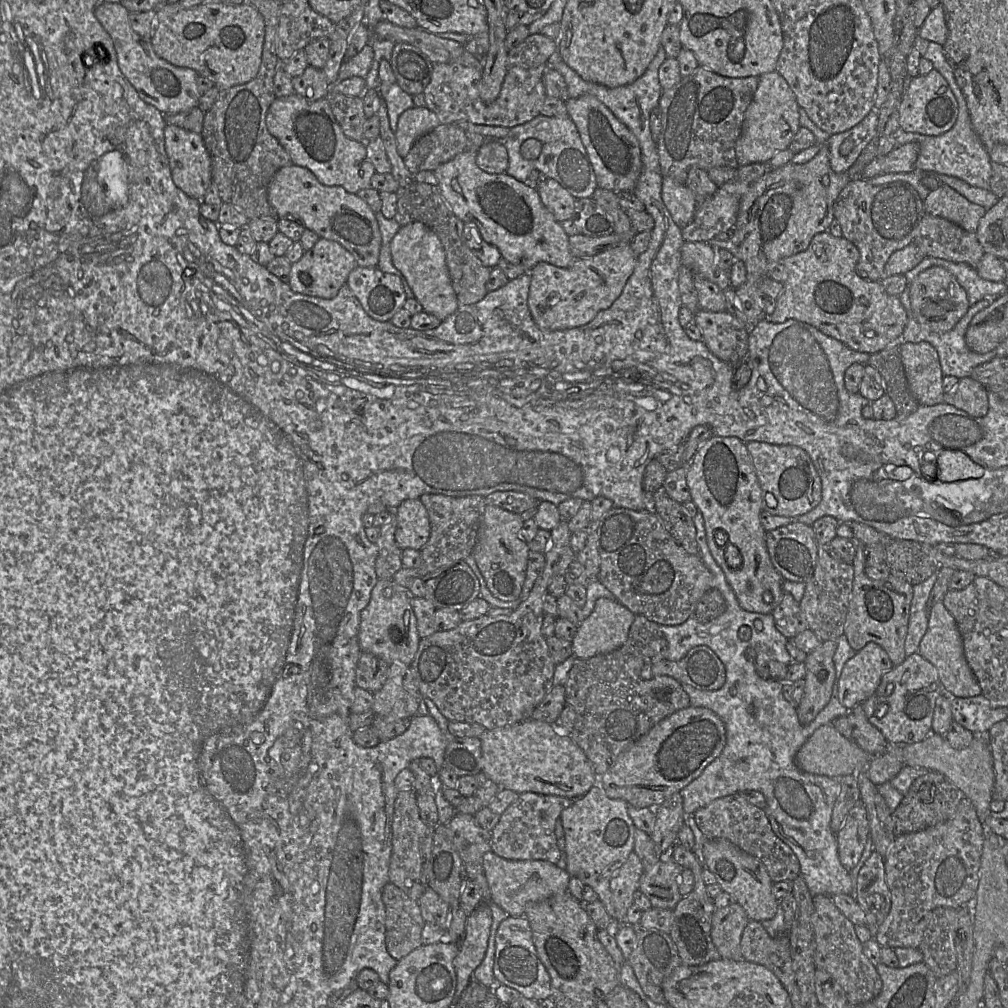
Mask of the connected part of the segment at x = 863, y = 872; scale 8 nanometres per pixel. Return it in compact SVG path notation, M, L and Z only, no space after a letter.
M875 850L857 874L854 897L865 912L866 926L874 938L891 908L883 857Z

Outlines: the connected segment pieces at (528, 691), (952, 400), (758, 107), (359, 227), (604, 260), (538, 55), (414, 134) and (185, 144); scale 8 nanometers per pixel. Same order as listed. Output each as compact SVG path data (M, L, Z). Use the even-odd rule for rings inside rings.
M562 520L560 523L551 530L551 543L545 552L546 563L542 573L538 576L535 581L529 596L523 601L518 608L513 610L510 614L503 614L497 616L482 615L474 620L461 621L461 623L454 629L448 631L436 631L434 634L421 638L415 657L410 664L412 670L415 672L415 680L417 682L419 693L421 696L426 696L431 699L437 706L439 711L449 720L467 723L478 723L483 725L486 729L501 728L509 725L518 724L524 720L532 718L532 714L536 707L542 702L546 694L554 686L553 675L555 664L551 659L548 651L546 639L544 638L541 628L543 623L543 597L548 593L548 587L551 581L557 576L565 576L567 569L571 562L575 559L575 554L571 548L570 543L571 532L567 521Z
M964 377L953 391L945 394L944 402L971 416L982 417L989 410L988 389L972 377Z
M777 70L759 76L757 90L745 112L742 132L735 145L738 165L767 163L776 153L787 149L801 127L799 107L795 94Z
M295 164L279 169L268 185L268 200L278 218L294 220L320 237L345 247L360 267L376 267L382 236L375 213L357 194L322 184L307 168Z
M621 241L590 258L576 259L565 268L547 262L537 263L528 272L531 277L528 307L536 325L548 331L576 328L589 323L600 311L609 308L622 293L638 260L630 244Z
M533 34L508 52L508 66L535 68L547 64L558 53L558 41L541 34Z
M412 107L405 110L398 119L395 137L397 151L404 158L415 141L440 125L436 114L427 107Z
M166 125L164 137L174 184L189 197L202 200L212 181L212 161L201 134Z

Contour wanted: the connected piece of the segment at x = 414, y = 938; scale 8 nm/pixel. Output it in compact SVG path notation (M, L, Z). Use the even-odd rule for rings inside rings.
M393 883L382 890L386 910L386 946L388 953L397 961L422 946L425 920L419 903L410 899Z

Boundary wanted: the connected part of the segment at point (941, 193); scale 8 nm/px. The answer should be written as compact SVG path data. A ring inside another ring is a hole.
M946 184L931 190L923 201L925 213L951 221L962 229L975 232L986 209L970 202Z

